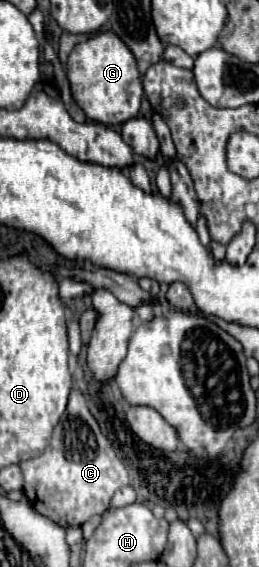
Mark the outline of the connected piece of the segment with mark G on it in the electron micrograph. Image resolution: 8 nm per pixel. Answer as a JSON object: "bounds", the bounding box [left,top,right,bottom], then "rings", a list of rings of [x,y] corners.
{"bounds":[67,31,143,125],"rings":[[[113,31],[93,33],[87,41],[77,43],[67,59],[67,77],[73,97],[85,111],[87,119],[105,125],[117,125],[137,117],[143,99],[141,73],[131,49]]]}

